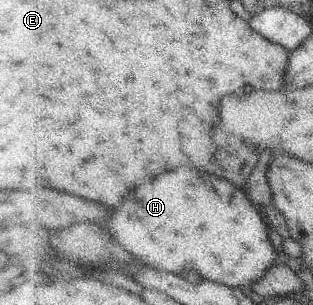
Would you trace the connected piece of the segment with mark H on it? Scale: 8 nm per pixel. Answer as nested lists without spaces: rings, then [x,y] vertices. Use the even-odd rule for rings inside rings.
[[[180,167],[176,171],[160,175],[152,185],[140,185],[126,195],[126,201],[116,207],[116,215],[110,221],[110,233],[120,241],[132,255],[148,266],[161,270],[184,273],[196,269],[204,279],[242,289],[256,289],[279,266],[281,253],[272,245],[270,231],[266,231],[264,213],[250,199],[247,191],[240,191],[232,181],[220,179],[212,173],[202,173],[192,167]]]

